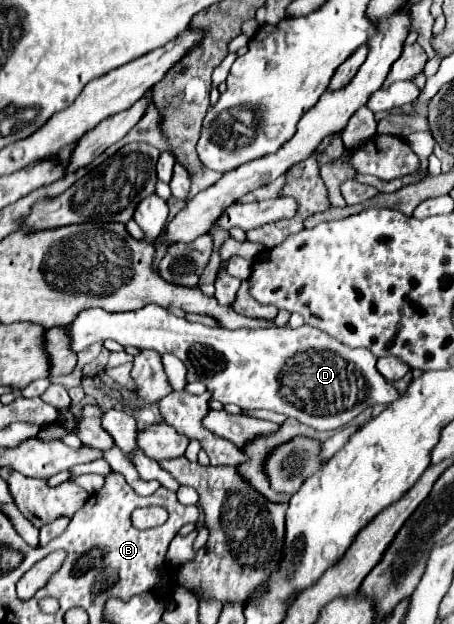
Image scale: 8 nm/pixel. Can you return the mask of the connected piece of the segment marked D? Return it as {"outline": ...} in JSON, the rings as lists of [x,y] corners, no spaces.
{"outline":[[[149,304],[141,310],[133,312],[103,312],[99,308],[81,312],[71,322],[71,350],[81,352],[93,342],[115,340],[121,346],[135,348],[151,348],[161,354],[175,354],[187,366],[187,382],[201,380],[213,392],[213,400],[223,404],[237,404],[245,410],[273,410],[285,416],[297,418],[299,422],[323,432],[323,430],[339,430],[349,424],[357,414],[361,414],[367,406],[375,404],[391,404],[399,398],[399,392],[377,372],[377,358],[367,348],[349,348],[339,344],[325,332],[313,326],[301,328],[259,328],[259,330],[225,330],[225,328],[207,328],[203,324],[187,322],[183,318],[173,316],[169,310],[159,308],[157,304]]]}

